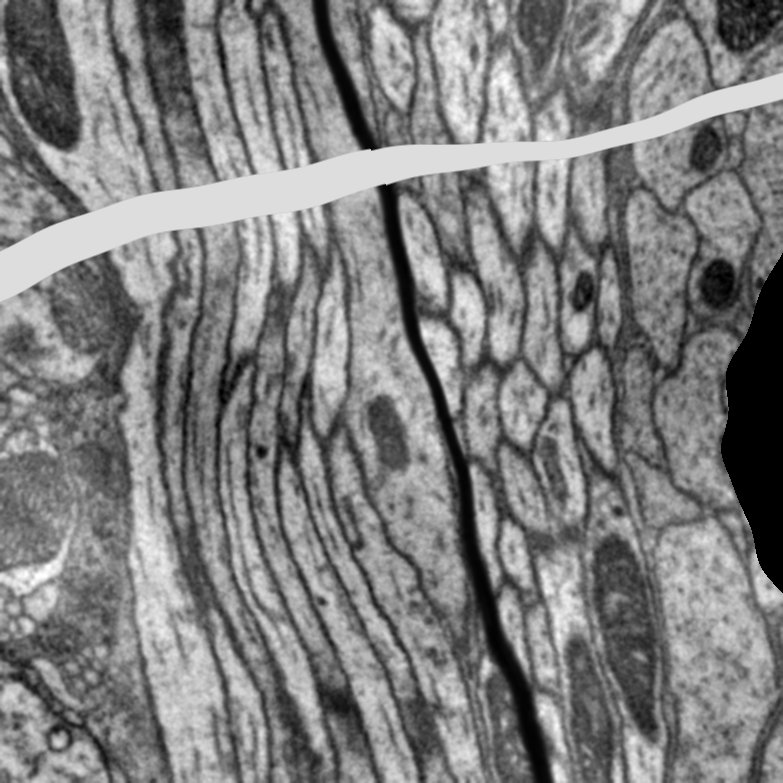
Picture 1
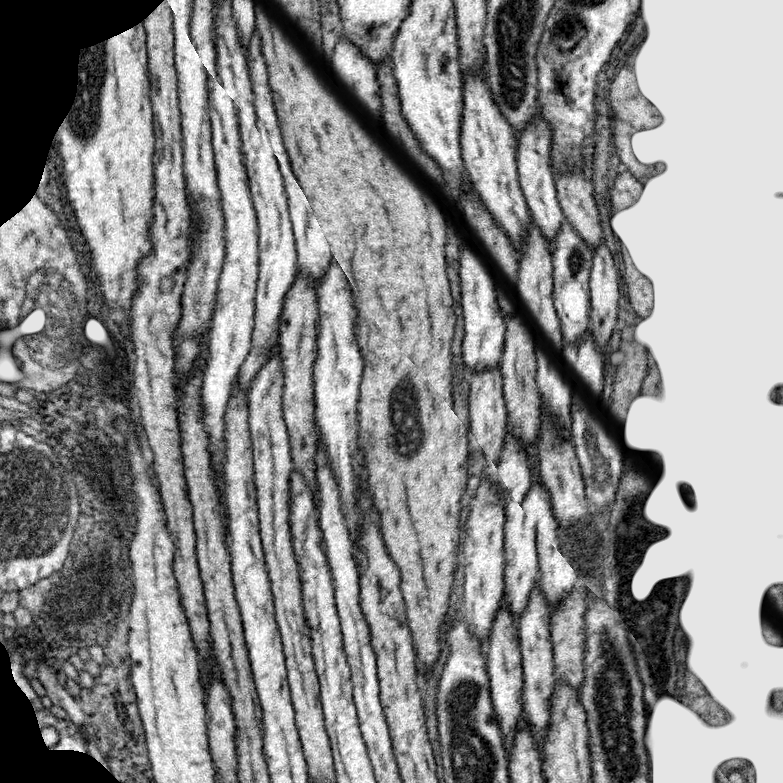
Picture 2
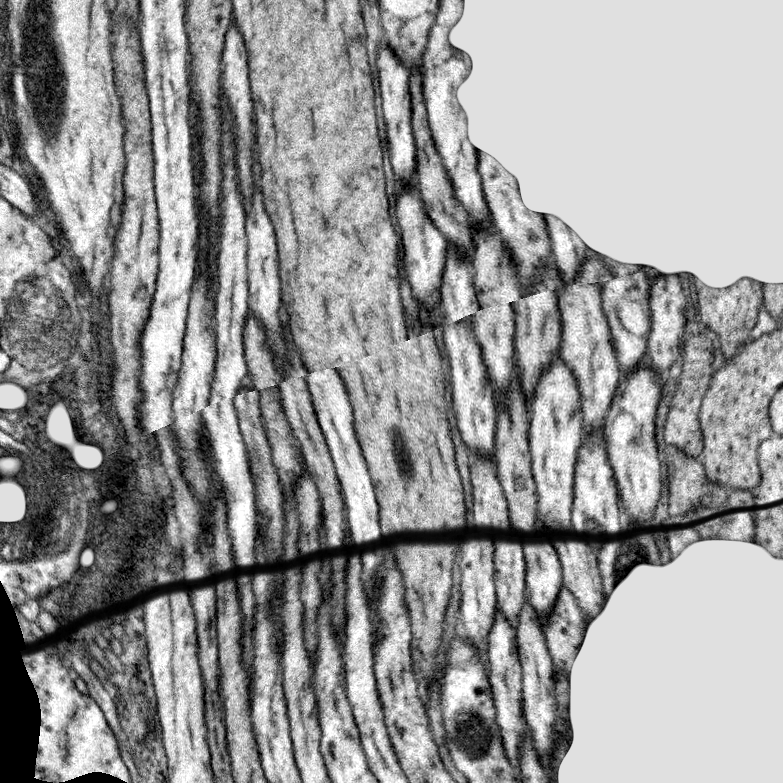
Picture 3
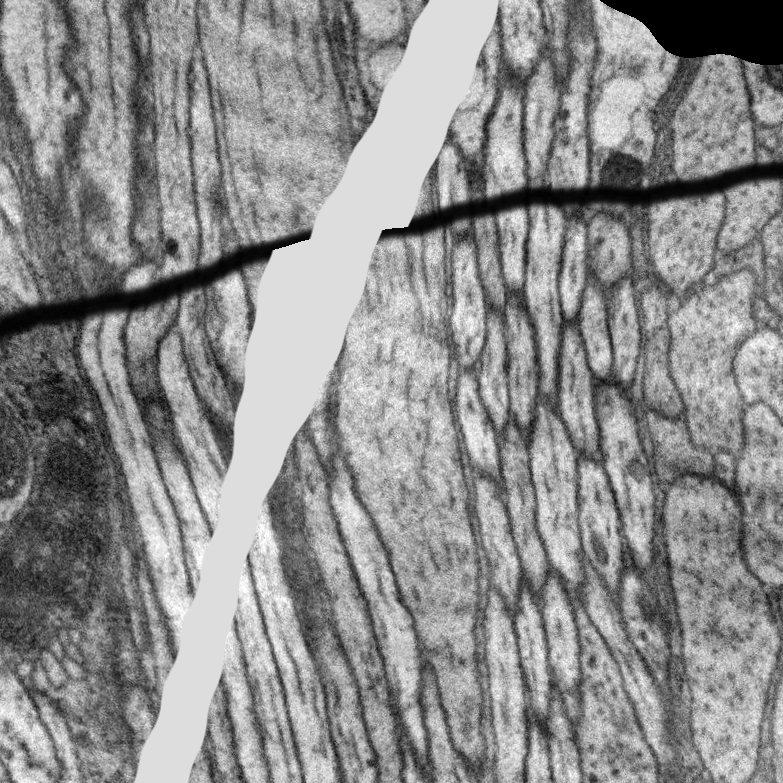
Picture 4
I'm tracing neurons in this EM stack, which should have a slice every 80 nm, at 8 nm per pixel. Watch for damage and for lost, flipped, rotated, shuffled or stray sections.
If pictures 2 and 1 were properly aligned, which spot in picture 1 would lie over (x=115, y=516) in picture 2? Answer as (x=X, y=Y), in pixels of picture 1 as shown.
(x=116, y=522)

